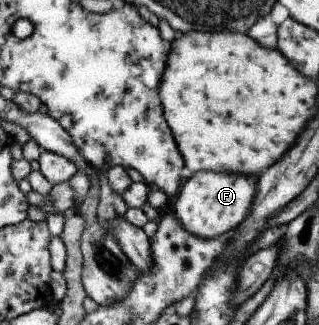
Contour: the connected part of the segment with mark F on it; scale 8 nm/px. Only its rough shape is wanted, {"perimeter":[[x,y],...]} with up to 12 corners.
{"perimeter":[[199,171],[174,204],[193,236],[214,239],[248,215],[256,178]]}

